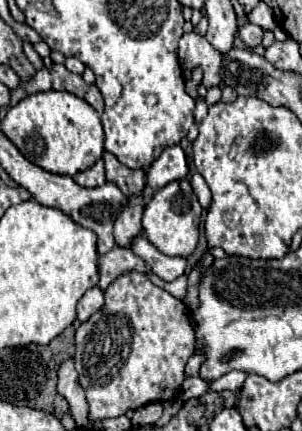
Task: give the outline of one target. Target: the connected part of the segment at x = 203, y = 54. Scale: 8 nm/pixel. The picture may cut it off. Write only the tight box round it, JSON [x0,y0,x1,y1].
[179,32,221,90]

